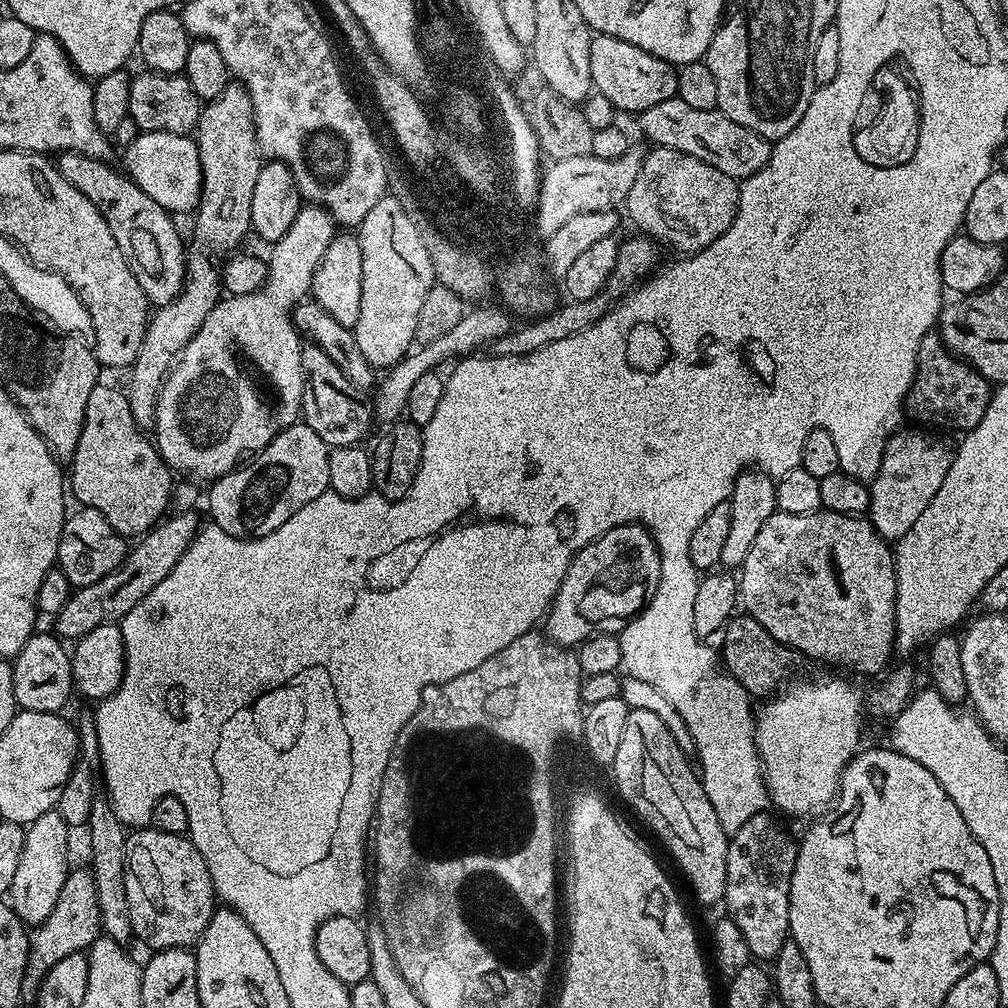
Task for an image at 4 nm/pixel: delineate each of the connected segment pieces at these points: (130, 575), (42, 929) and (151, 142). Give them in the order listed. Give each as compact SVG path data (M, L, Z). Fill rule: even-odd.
M192 510L177 511L172 514L174 516L169 515L161 520L155 528L149 528L131 545L123 562L110 574L106 574L106 578L85 588L75 589L66 606L54 618L55 633L61 639L68 638L70 642L75 642L90 634L90 630L97 626L119 624L126 614L130 614L130 610L134 610L134 606L138 606L142 598L146 598L146 594L150 594L150 590L154 590L154 586L158 586L158 582L162 582L162 578L166 578L166 574L170 574L170 570L174 570L178 558L186 554L190 542L202 527L202 520L195 514Z
M75 867L69 871L50 917L29 935L26 970L23 972L20 987L21 999L26 1002L33 1001L42 978L49 972L51 966L69 954L87 951L93 941L99 939L101 932L94 875L85 867L84 869Z
M140 132L134 142L122 148L123 171L154 202L158 202L169 213L191 213L200 203L202 166L195 139L191 135L179 136L165 132Z

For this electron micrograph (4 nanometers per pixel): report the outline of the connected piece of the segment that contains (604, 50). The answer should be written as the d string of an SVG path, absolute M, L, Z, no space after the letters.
M599 34L593 35L590 42L592 87L608 98L621 113L639 114L650 110L650 106L658 106L658 102L673 99L676 96L676 73L673 65L630 42Z

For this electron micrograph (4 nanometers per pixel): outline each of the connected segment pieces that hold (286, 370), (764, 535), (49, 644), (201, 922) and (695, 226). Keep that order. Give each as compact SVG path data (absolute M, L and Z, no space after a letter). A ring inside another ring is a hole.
M301 207L298 218L294 218L294 226L290 226L284 237L271 245L272 257L268 256L266 260L268 274L263 287L255 292L222 298L216 303L214 310L206 314L206 322L202 322L194 338L190 338L187 346L180 351L160 388L154 425L156 451L173 473L185 472L185 477L195 478L197 481L216 480L231 472L249 454L265 448L282 425L295 424L301 419L304 407L304 371L300 353L302 336L293 320L293 312L311 293L312 275L318 270L320 259L326 254L326 248L337 234L338 225L325 208ZM236 351L240 351L272 383L273 390L280 395L280 405L276 412L272 412L270 405L264 404L263 398L256 393L255 386L244 377L244 372L236 361Z
M779 510L773 512L770 518L766 518L766 522L762 522L762 530L758 530L758 538L754 538L754 546L750 546L750 554L746 554L746 562L741 564L738 569L738 596L742 601L743 611L747 615L753 616L775 640L793 648L801 657L813 656L816 660L829 660L832 664L845 664L846 667L853 668L856 672L881 671L880 673L883 673L889 667L888 659L894 656L896 557L889 541L883 540L867 519L859 516L843 516L823 510L814 514L786 514Z
M37 631L22 646L22 650L11 661L14 674L14 698L17 709L25 712L54 712L68 704L68 699L74 696L72 683L72 657L66 647L51 631Z
M151 826L137 828L127 837L125 846L125 886L126 900L129 903L129 918L132 923L132 936L142 943L149 944L149 949L187 948L191 949L206 930L210 918L218 907L218 897L210 870L198 854L187 835L175 836L160 832Z
M653 147L644 157L638 170L638 178L634 178L634 186L630 186L630 194L626 201L628 216L637 224L639 231L652 237L661 245L669 244L672 248L681 248L681 253L701 252L714 238L726 234L726 230L734 222L738 202L740 201L740 184L722 170L694 158L690 154L682 154L678 150Z

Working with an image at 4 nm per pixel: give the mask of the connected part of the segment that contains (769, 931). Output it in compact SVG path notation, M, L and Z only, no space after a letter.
M767 811L759 812L742 830L731 835L722 897L723 903L728 903L727 915L746 938L751 955L760 962L775 961L778 950L790 939L790 878L798 847L797 841L792 841L768 815Z

